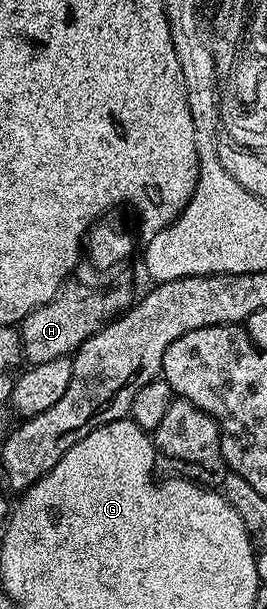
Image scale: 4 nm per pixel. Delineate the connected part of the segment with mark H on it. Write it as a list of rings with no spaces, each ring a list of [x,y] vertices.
[[[79,283],[72,284],[53,301],[30,311],[30,315],[19,322],[20,341],[24,344],[24,357],[29,366],[50,363],[50,359],[75,354],[82,342],[93,337],[109,321],[119,317],[134,301],[131,291],[124,285],[108,289],[105,293],[96,293],[100,291],[93,291]]]

